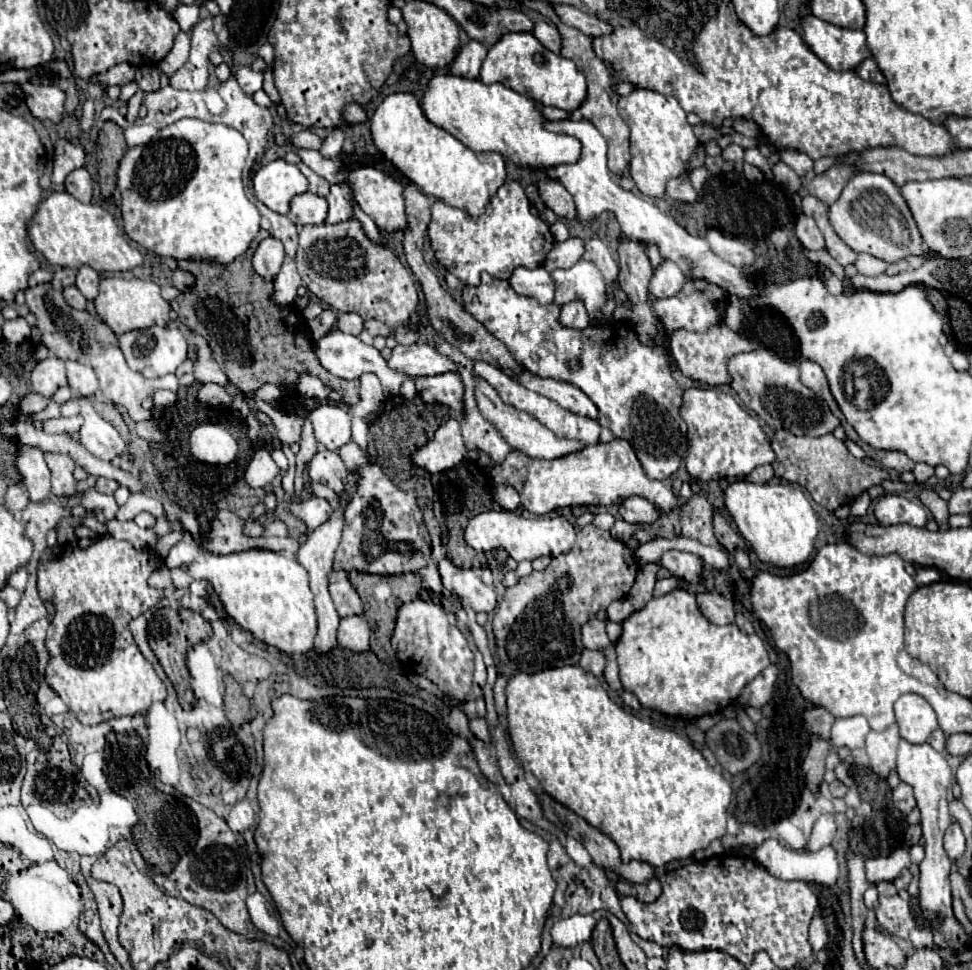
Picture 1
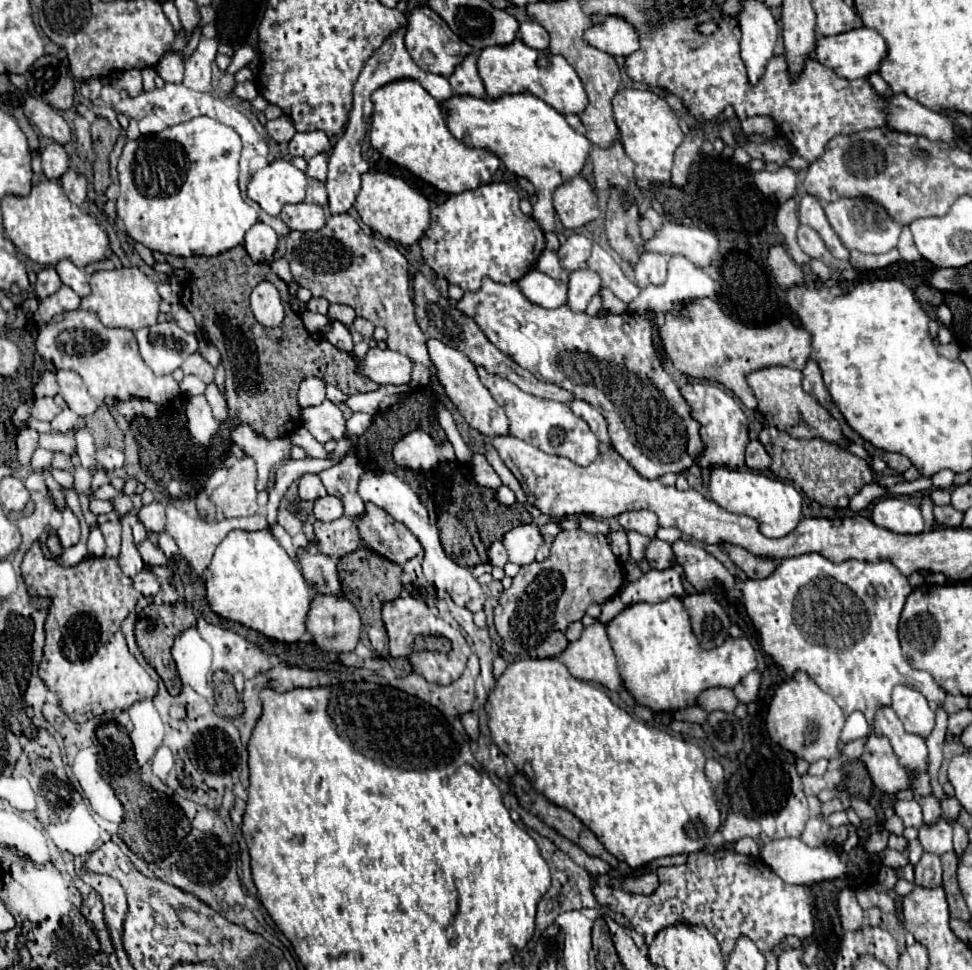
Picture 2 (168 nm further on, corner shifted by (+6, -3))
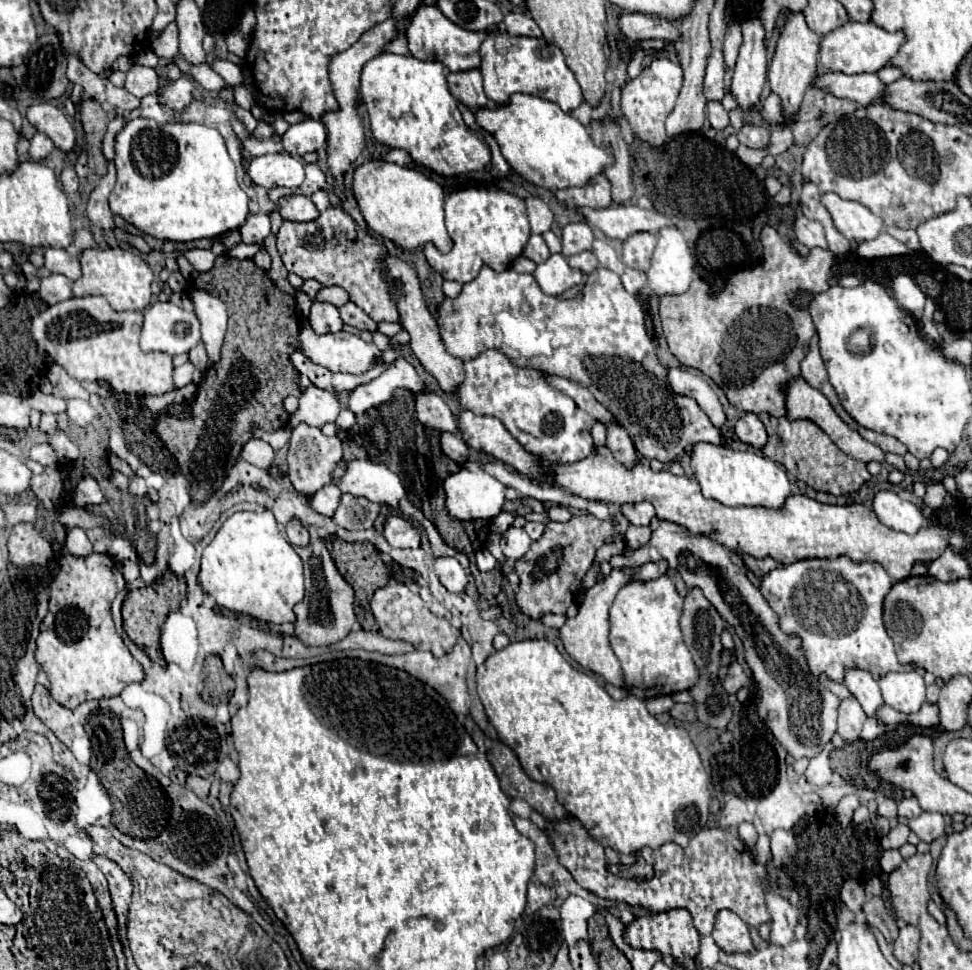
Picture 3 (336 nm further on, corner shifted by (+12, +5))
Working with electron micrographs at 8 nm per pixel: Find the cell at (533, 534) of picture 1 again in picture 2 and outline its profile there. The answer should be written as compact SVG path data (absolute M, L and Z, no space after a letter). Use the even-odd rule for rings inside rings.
M527 523L517 525L511 531L505 533L503 545L509 553L509 561L517 565L529 565L535 559L537 549L547 541L547 537L541 533L539 525Z

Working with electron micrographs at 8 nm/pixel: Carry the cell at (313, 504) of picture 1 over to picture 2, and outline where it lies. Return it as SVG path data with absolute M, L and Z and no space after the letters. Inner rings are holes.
M321 497L315 501L315 507L313 507L313 513L319 521L335 521L343 515L343 505L337 497Z

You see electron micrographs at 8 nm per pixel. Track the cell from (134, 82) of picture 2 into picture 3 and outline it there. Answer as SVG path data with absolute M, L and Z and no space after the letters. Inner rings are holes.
M133 65L127 71L127 81L125 89L133 93L135 97L145 97L157 91L157 71L153 67L143 67L143 65Z

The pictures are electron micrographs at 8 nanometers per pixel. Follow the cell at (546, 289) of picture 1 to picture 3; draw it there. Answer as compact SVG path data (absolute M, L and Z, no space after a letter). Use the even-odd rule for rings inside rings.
M557 253L557 255L551 255L545 263L537 265L533 277L537 279L537 283L541 285L541 289L547 295L559 295L559 293L583 283L585 275L583 275L583 271L569 267L567 259L561 253Z

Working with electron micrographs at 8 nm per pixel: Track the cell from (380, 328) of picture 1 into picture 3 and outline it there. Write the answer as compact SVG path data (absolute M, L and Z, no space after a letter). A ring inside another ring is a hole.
M347 301L341 309L339 309L339 313L341 313L341 319L343 319L343 323L347 323L347 325L353 325L353 327L357 327L359 331L377 331L377 323L363 311L363 309L359 309L355 303L351 303L351 301Z

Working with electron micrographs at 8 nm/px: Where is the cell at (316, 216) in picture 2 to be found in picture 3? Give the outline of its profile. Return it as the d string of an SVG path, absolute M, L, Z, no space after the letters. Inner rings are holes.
M289 195L279 199L279 215L287 221L315 221L319 217L317 207L305 195Z

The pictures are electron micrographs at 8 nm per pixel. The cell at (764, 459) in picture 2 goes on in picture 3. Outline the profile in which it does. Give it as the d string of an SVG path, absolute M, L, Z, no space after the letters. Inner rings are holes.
M747 413L745 417L741 417L737 421L735 435L739 437L739 441L743 441L745 445L749 445L753 449L763 449L763 445L767 443L765 427L755 413Z

